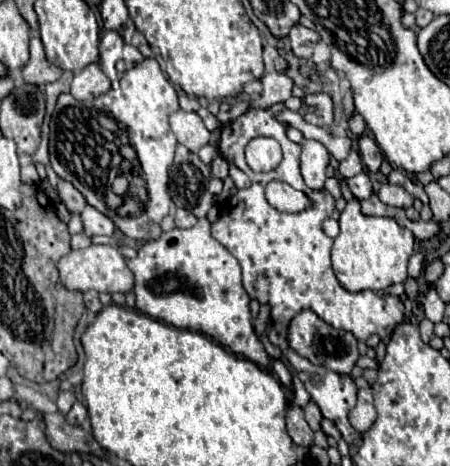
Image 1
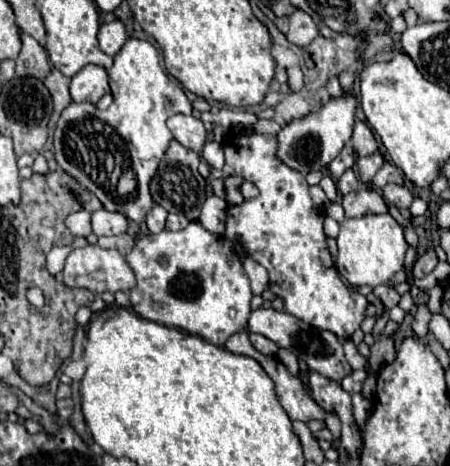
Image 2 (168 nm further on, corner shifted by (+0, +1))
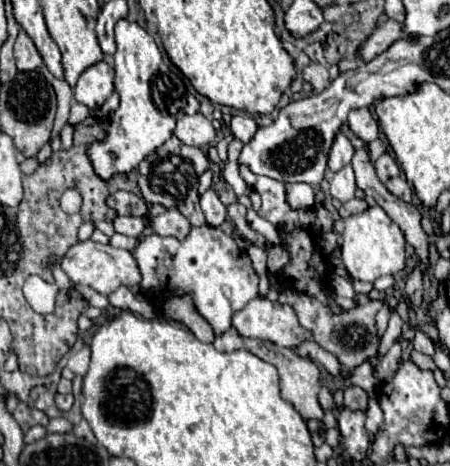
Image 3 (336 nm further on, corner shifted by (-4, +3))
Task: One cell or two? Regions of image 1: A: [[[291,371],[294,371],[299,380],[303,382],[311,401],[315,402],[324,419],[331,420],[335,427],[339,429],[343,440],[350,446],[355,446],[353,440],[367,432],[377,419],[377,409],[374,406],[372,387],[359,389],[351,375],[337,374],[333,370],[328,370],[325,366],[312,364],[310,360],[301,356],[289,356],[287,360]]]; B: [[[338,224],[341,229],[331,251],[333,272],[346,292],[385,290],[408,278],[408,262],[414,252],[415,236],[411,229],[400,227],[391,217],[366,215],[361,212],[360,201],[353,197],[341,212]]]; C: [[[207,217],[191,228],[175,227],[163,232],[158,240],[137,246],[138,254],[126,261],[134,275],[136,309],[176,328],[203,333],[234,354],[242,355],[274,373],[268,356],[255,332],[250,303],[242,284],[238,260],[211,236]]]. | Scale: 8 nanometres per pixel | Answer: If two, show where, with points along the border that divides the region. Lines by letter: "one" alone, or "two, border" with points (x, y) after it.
A: two, border (358, 390), (356, 401), (348, 412), (347, 419), (359, 436)
B: one
C: one

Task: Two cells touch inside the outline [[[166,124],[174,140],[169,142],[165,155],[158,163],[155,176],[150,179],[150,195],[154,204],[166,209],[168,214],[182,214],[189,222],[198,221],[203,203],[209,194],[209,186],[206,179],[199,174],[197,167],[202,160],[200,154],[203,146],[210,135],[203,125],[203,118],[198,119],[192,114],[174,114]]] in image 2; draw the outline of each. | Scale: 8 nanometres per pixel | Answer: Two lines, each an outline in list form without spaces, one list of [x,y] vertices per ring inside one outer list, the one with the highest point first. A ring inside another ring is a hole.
[[[174,114],[166,124],[174,140],[190,151],[201,153],[210,138],[203,118],[198,119],[192,114]]]
[[[177,140],[169,142],[161,162],[158,163],[157,171],[153,179],[150,179],[149,189],[153,202],[166,209],[168,214],[176,213],[185,215],[189,222],[198,221],[203,203],[207,200],[209,186],[197,169],[202,160],[201,153],[190,151],[182,147]]]

